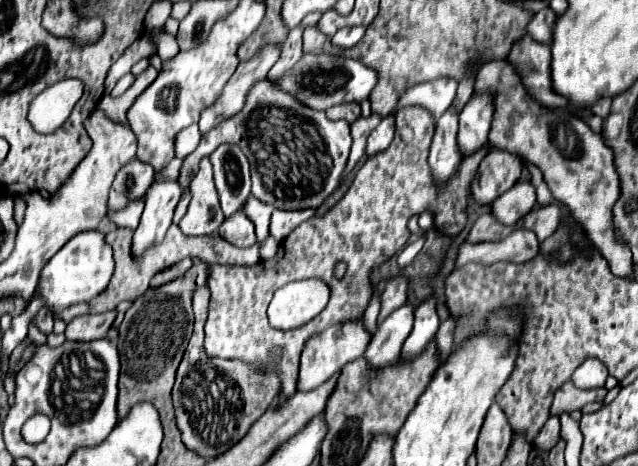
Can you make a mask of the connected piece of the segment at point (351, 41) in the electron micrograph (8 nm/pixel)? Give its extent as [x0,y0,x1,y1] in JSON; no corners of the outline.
[334,26,366,48]

